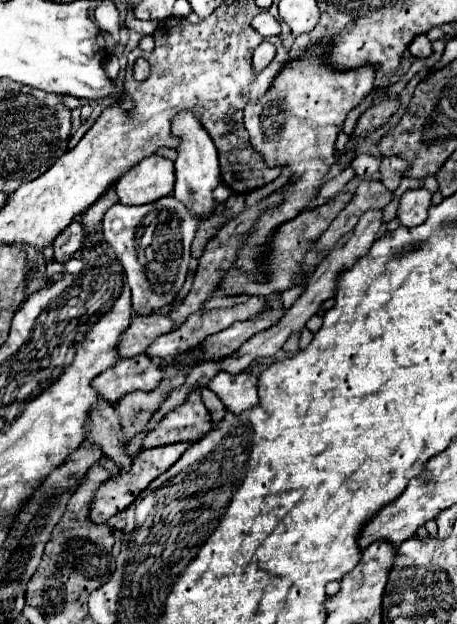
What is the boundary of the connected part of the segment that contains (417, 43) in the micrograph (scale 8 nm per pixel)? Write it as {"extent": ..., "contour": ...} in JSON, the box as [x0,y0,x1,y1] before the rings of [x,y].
{"extent":[409,34,431,58],"contour":[[[419,34],[413,44],[409,44],[409,52],[415,56],[415,58],[427,58],[431,54],[431,42],[425,34]]]}

